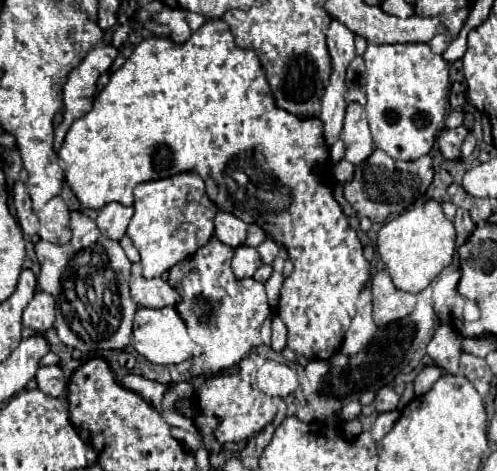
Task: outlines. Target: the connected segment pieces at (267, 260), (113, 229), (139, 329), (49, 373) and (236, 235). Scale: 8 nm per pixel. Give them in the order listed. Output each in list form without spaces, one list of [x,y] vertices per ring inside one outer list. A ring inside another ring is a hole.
[[[270,239],[262,241],[256,249],[258,249],[260,259],[262,259],[262,263],[264,263],[264,265],[270,265],[270,263],[276,259],[276,255],[278,255],[278,245],[276,245],[274,241],[270,241]]]
[[[108,203],[102,209],[98,209],[96,227],[100,227],[100,233],[108,235],[108,239],[120,241],[126,235],[126,227],[128,227],[132,215],[134,215],[132,207]]]
[[[174,307],[138,309],[134,319],[134,347],[144,359],[154,365],[176,365],[200,353],[200,347],[188,337],[186,323]]]
[[[59,365],[40,367],[36,371],[36,383],[48,397],[63,397],[67,389],[67,380]]]
[[[218,211],[214,219],[216,237],[230,247],[240,247],[246,241],[246,223],[228,211]]]

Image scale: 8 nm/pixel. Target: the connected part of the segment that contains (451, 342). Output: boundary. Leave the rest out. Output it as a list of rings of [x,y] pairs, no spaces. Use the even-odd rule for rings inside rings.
[[[440,325],[430,339],[426,353],[434,361],[434,365],[442,367],[446,373],[458,373],[458,359],[462,353],[462,335],[448,325]]]

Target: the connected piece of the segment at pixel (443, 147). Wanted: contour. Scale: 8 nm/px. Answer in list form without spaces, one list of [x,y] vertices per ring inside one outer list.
[[[456,127],[456,129],[446,129],[438,137],[438,147],[446,159],[458,159],[460,157],[460,145],[466,139],[468,129]]]

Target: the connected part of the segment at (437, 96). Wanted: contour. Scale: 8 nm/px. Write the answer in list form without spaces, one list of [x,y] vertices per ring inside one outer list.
[[[426,43],[372,45],[364,55],[366,65],[366,117],[374,147],[392,159],[418,159],[428,155],[434,135],[448,109],[448,63],[434,55]]]

